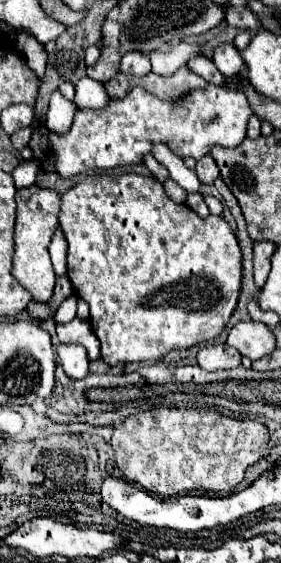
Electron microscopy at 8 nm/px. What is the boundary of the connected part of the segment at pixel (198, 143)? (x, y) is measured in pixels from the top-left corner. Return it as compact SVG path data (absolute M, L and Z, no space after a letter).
M210 83L206 89L194 89L178 103L160 103L142 87L134 87L122 101L110 101L104 111L78 109L74 125L64 135L50 133L50 147L56 155L56 171L72 177L88 169L112 169L118 165L140 163L150 153L150 143L166 143L178 157L204 157L212 145L238 147L248 131L248 119L254 109L242 91L230 91Z

